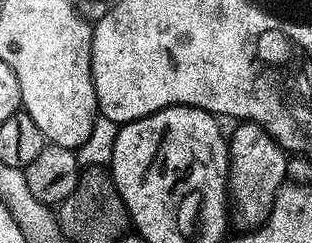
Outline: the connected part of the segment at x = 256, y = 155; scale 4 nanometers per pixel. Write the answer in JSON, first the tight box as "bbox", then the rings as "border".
{"bbox":[229,121,287,227],"border":[[[239,121],[235,130],[229,133],[231,171],[229,174],[229,197],[243,212],[248,226],[255,227],[266,221],[275,205],[275,196],[287,181],[287,150],[281,148],[255,121]]]}

